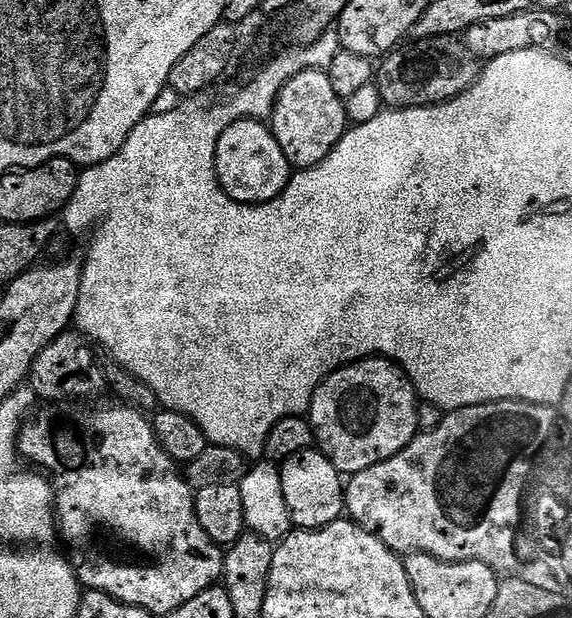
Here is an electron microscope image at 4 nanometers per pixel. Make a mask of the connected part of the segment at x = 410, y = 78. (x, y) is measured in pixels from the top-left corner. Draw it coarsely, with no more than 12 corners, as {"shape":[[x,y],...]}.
{"shape":[[428,36],[380,57],[390,109],[453,100],[482,61],[464,39]]}

